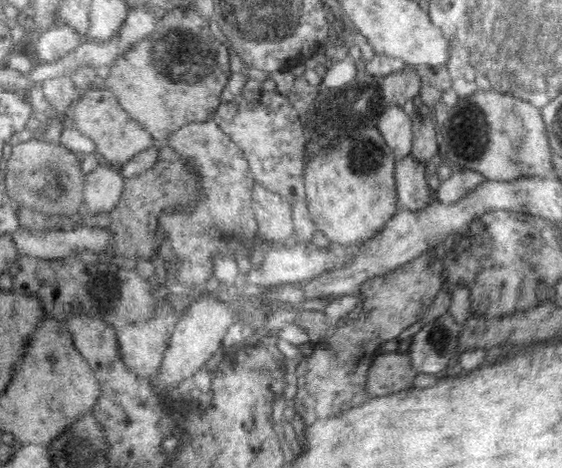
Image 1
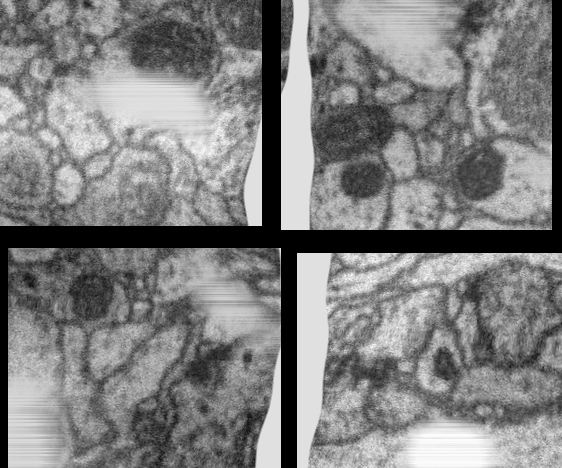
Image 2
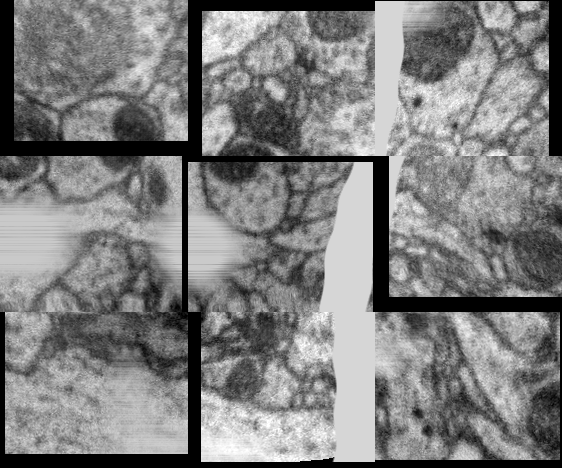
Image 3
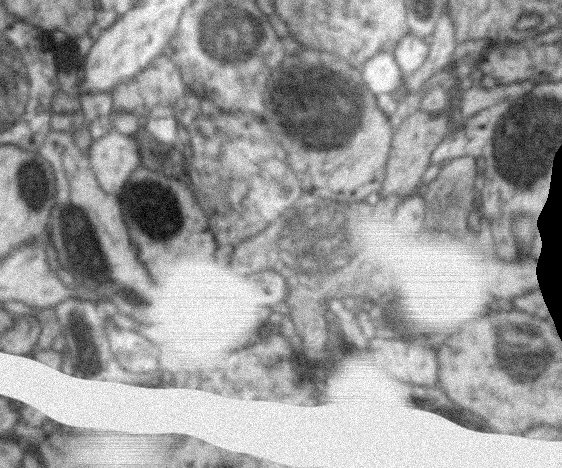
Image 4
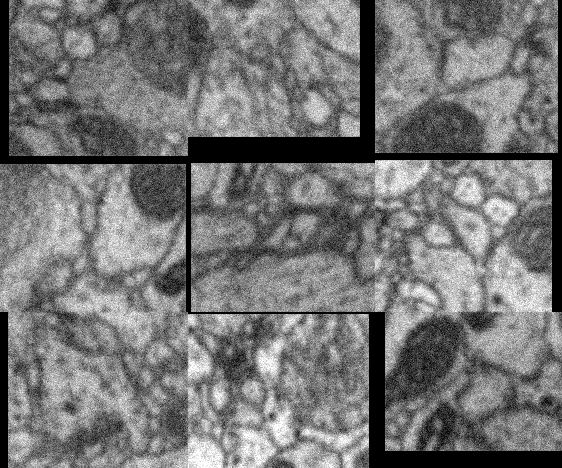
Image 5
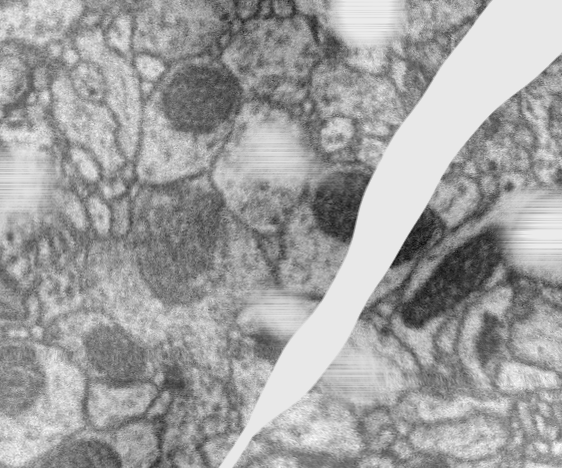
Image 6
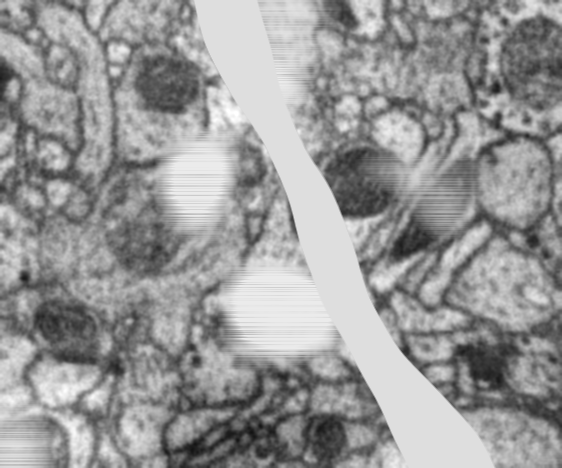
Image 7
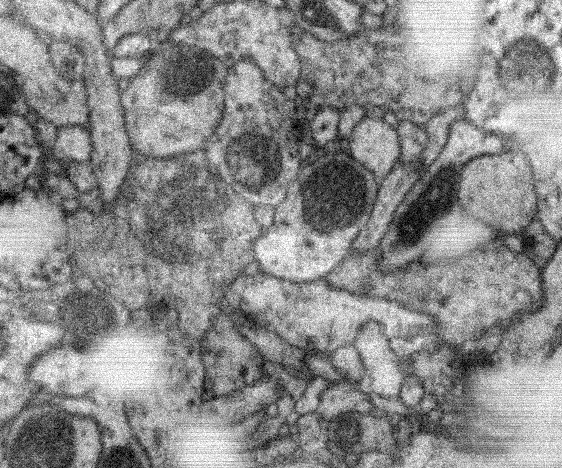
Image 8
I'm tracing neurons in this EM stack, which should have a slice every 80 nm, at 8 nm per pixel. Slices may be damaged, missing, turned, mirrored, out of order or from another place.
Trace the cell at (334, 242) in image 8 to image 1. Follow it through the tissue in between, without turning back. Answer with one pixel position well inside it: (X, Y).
(350, 189)

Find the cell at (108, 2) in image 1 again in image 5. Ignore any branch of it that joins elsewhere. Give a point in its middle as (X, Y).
(500, 210)

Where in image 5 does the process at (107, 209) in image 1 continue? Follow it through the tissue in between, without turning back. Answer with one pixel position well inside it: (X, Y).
(79, 43)

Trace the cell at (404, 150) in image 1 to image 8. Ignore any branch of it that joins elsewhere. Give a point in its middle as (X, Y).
(375, 143)

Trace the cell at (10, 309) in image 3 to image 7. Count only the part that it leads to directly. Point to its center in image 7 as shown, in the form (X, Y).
(509, 290)

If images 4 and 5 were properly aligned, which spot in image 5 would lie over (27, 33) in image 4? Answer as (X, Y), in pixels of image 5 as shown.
(274, 318)

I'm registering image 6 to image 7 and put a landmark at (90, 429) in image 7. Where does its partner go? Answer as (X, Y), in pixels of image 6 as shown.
(135, 450)

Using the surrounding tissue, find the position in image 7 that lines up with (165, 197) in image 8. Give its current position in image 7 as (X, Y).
(153, 203)

